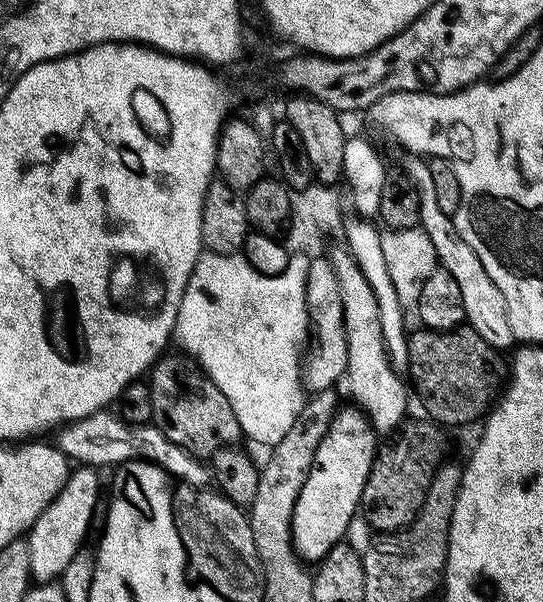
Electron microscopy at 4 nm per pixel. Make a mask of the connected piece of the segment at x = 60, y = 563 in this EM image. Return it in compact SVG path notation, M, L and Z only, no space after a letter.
M90 466L76 467L68 475L65 486L61 486L57 498L53 498L53 502L43 511L41 518L37 518L31 531L26 533L32 581L58 581L65 566L73 562L73 554L84 547L83 539L87 536L87 527L95 516L95 503L99 500L99 476L100 473Z

